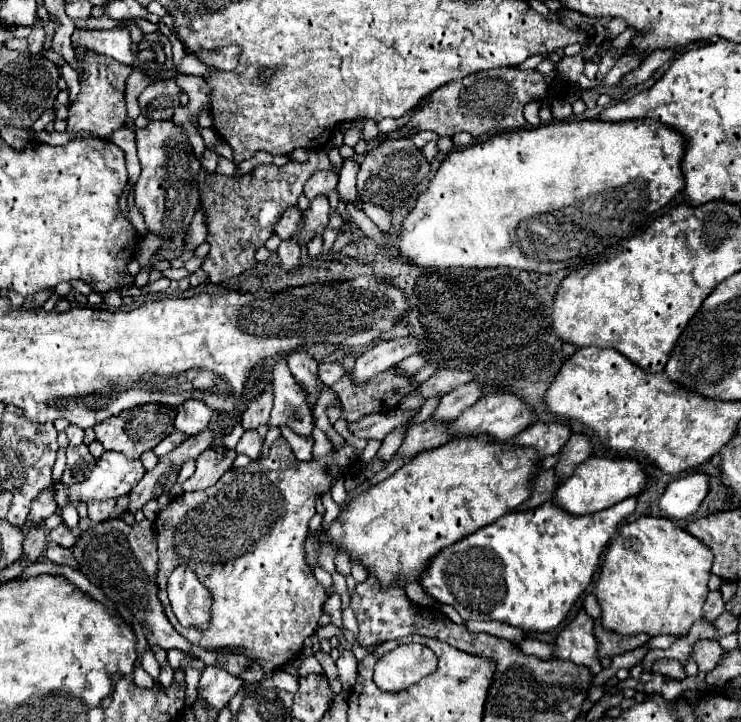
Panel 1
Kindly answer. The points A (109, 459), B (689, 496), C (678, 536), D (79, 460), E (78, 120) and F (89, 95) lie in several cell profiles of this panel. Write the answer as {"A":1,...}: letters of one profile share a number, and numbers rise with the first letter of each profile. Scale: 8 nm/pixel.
{"A":1,"B":2,"C":3,"D":4,"E":5,"F":5}

